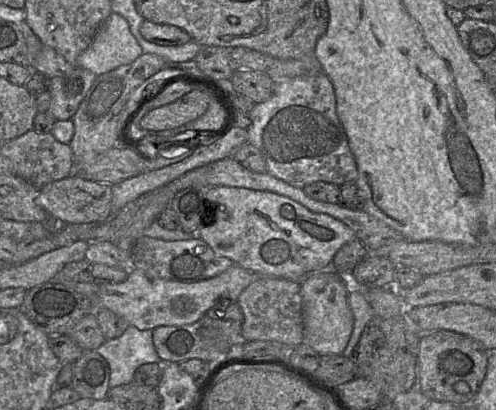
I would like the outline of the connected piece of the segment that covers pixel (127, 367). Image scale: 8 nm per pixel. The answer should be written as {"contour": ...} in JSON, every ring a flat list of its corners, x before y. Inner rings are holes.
{"contour":[[132,325,121,336,107,339,96,351,109,364,110,388,134,381,139,366,162,362,153,344,153,330,139,330]]}

